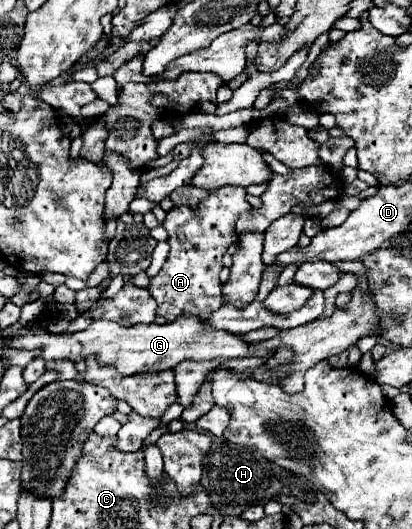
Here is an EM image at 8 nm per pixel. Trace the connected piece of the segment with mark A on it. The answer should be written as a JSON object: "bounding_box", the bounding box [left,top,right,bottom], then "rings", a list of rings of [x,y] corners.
{"bounding_box":[148,186,250,321],"rings":[[[226,186],[214,191],[208,199],[198,203],[198,213],[192,213],[190,207],[176,207],[172,209],[164,219],[164,229],[168,231],[168,245],[170,253],[160,269],[160,273],[150,281],[148,291],[158,303],[158,315],[166,317],[168,321],[178,319],[180,315],[196,315],[198,319],[208,319],[212,311],[222,307],[222,283],[218,279],[218,273],[222,269],[222,255],[224,251],[238,239],[234,231],[234,223],[242,211],[248,211],[250,205],[246,201],[246,189],[244,187]]]}

